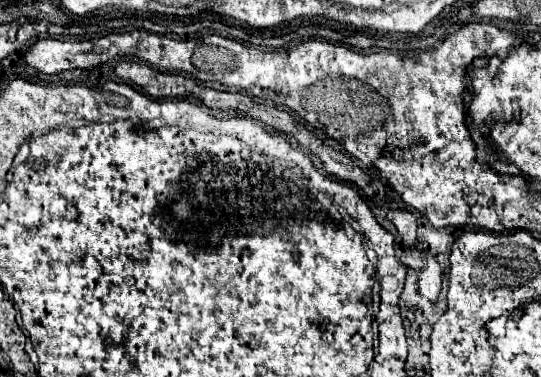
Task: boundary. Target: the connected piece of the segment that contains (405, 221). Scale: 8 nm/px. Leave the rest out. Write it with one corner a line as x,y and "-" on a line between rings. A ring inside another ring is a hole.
395,210
387,214
389,220
397,226
401,242
407,248
415,248
417,246
417,224
415,224
415,216
407,210

